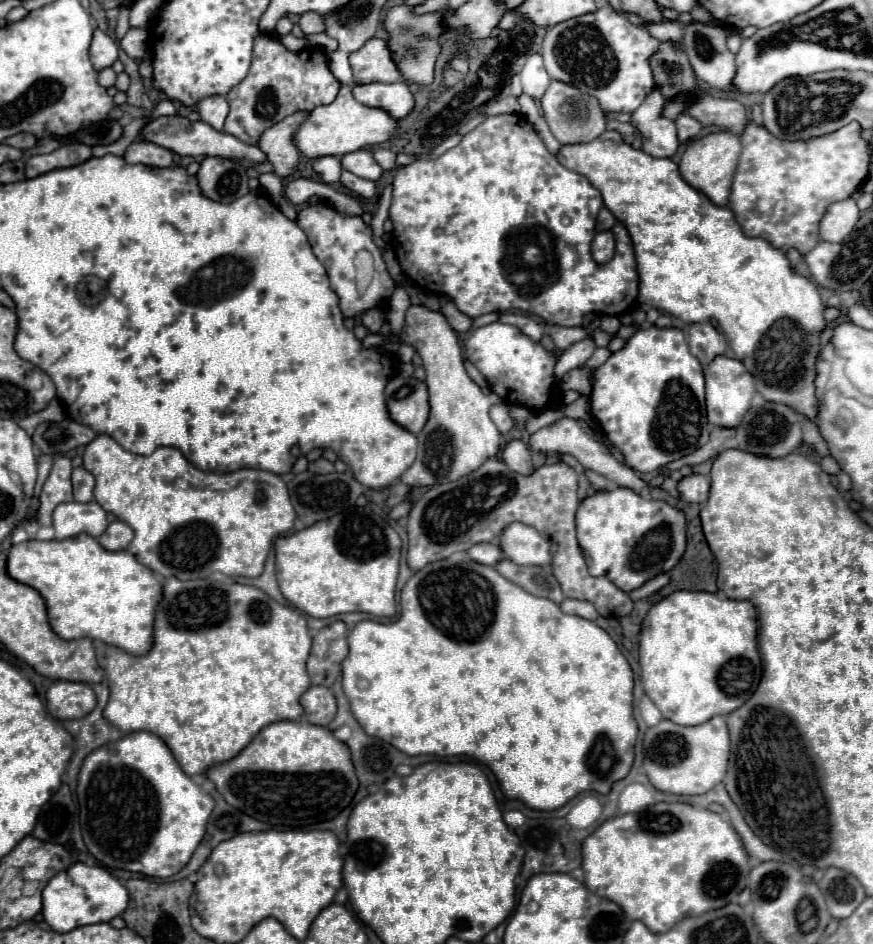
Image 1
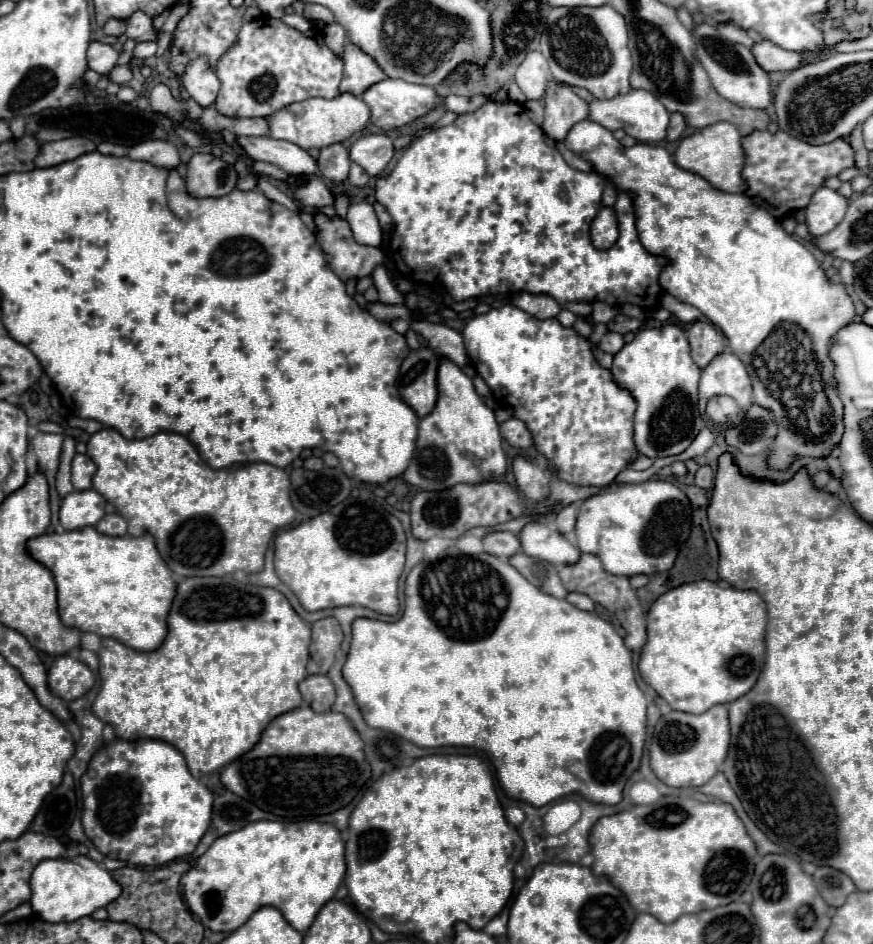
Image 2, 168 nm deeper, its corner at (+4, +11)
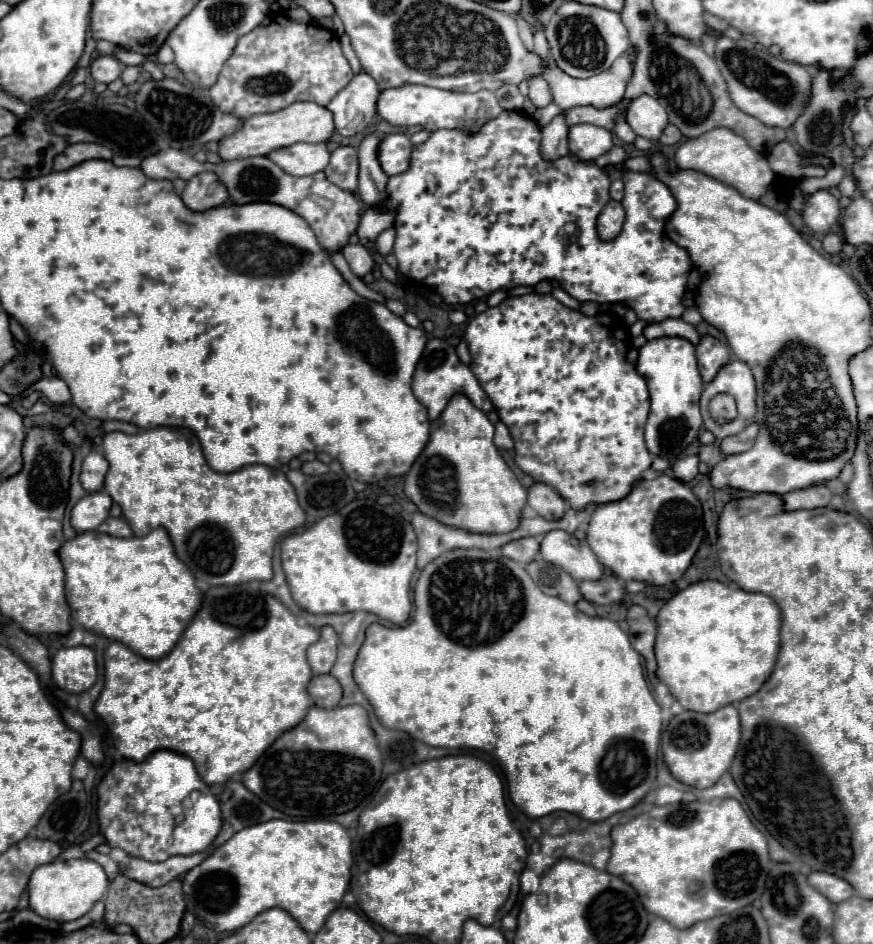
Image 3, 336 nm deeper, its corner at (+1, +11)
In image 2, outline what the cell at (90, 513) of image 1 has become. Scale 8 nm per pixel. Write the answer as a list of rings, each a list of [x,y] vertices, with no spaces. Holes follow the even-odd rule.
[[[73,491],[69,497],[63,497],[61,509],[59,509],[59,523],[63,529],[81,529],[87,525],[95,525],[103,515],[105,499],[95,491]]]

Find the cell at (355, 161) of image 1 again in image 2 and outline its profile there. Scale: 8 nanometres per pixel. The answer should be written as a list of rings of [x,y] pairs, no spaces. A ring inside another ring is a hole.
[[[363,135],[351,145],[349,157],[369,175],[377,177],[393,157],[393,151],[393,141],[387,135]]]

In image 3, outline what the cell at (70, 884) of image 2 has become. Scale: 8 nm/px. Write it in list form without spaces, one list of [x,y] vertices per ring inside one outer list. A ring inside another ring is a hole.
[[[72,859],[72,861],[54,861],[40,865],[32,871],[28,881],[28,905],[34,913],[54,921],[74,921],[86,915],[96,901],[108,889],[108,877],[104,869],[90,859]]]

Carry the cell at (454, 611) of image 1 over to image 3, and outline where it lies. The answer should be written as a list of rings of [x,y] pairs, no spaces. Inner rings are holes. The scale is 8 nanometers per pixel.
[[[454,549],[448,555],[442,555],[428,563],[416,581],[414,595],[416,617],[404,627],[384,627],[380,623],[372,623],[366,629],[366,639],[354,663],[354,681],[374,707],[374,713],[384,727],[404,731],[432,747],[482,749],[490,753],[500,763],[506,775],[510,799],[530,819],[562,811],[574,813],[588,823],[598,823],[612,817],[614,813],[632,809],[646,797],[650,789],[656,787],[656,761],[662,715],[658,703],[654,701],[646,685],[640,655],[634,651],[628,635],[618,627],[616,621],[604,617],[588,617],[586,613],[578,611],[576,605],[570,605],[556,595],[544,595],[540,587],[532,581],[532,577],[526,573],[526,567],[522,563],[516,563],[502,555],[492,557],[488,551],[482,549]]]

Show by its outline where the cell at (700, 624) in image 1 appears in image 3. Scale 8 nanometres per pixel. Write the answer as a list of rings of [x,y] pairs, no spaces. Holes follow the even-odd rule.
[[[700,581],[676,593],[656,617],[658,677],[688,711],[714,713],[716,709],[750,697],[770,677],[780,651],[780,607],[764,593],[748,593],[720,581]]]

